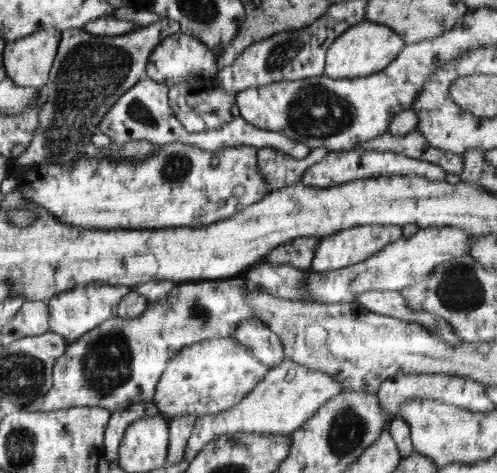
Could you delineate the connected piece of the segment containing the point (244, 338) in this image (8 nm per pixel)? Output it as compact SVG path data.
M259 318L238 324L232 338L240 342L255 359L271 368L286 359L280 338Z

